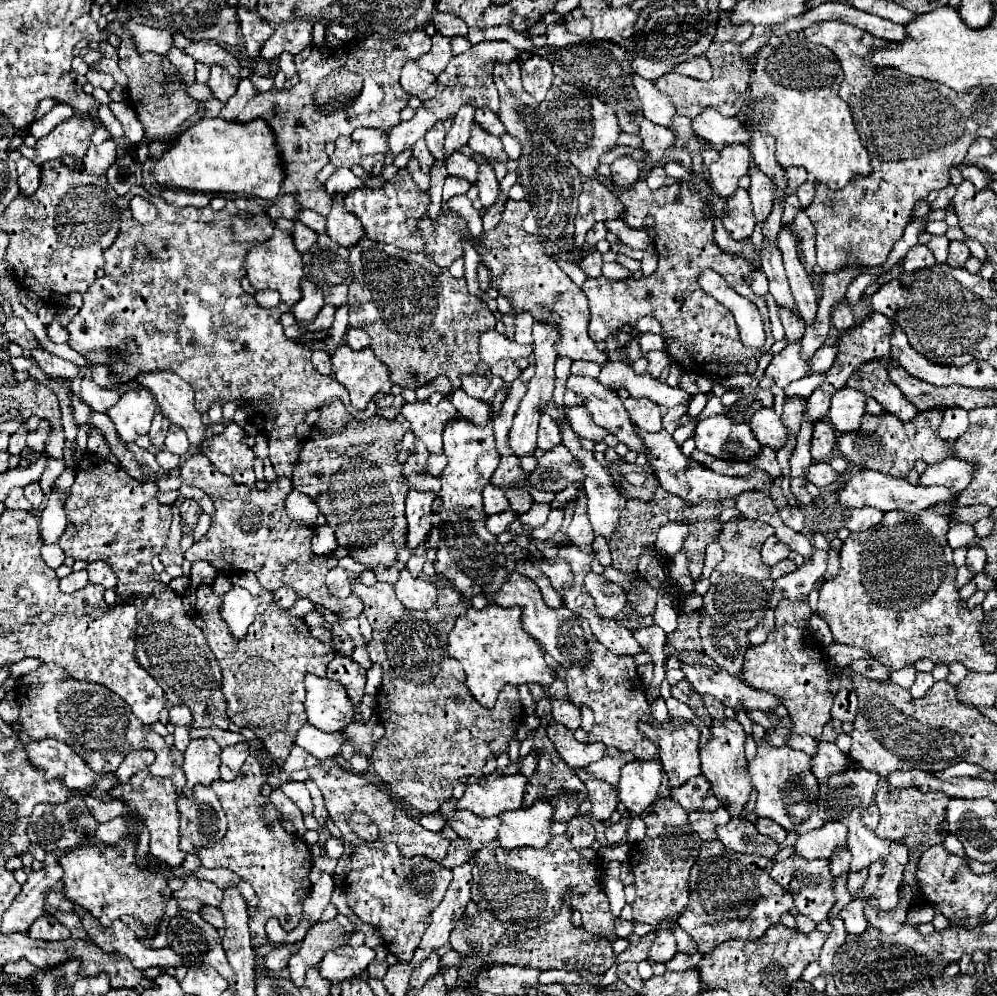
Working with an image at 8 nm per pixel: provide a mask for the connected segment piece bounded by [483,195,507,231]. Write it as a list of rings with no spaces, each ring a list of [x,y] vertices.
[[[499,195],[499,207],[495,207],[495,211],[485,211],[485,213],[483,213],[483,229],[485,229],[485,231],[491,231],[491,229],[499,223],[505,201],[507,201],[507,197]]]

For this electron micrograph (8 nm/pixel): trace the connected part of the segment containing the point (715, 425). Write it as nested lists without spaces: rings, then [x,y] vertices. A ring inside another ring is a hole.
[[[713,415],[699,421],[693,439],[699,451],[731,461],[747,461],[761,447],[751,427],[733,421],[729,415]]]

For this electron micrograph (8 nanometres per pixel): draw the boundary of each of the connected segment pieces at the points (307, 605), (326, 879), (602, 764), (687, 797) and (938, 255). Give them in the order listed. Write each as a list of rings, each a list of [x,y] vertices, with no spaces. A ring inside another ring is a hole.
[[[300,598],[293,607],[287,609],[291,617],[303,618],[308,612],[315,610],[315,605],[307,598]]]
[[[321,873],[319,881],[311,887],[309,897],[303,901],[303,915],[305,915],[309,921],[313,921],[313,923],[319,921],[323,909],[325,909],[327,903],[331,901],[333,889],[335,889],[335,885],[333,885],[333,875]]]
[[[617,753],[617,755],[605,755],[605,759],[599,759],[597,763],[591,763],[589,767],[585,769],[573,769],[573,773],[581,779],[581,781],[587,781],[587,779],[601,779],[601,781],[607,781],[611,785],[617,785],[619,783],[619,769],[621,765],[627,761],[635,759],[631,753]]]
[[[699,775],[691,781],[687,781],[681,787],[669,789],[669,797],[675,799],[679,805],[683,805],[687,811],[691,809],[717,809],[721,803],[715,801],[715,795],[711,795],[709,783]]]
[[[945,235],[933,237],[933,239],[927,243],[927,247],[933,251],[933,255],[935,255],[935,259],[937,259],[939,263],[945,263],[945,259],[947,259],[947,249],[949,249],[949,239],[947,239]]]

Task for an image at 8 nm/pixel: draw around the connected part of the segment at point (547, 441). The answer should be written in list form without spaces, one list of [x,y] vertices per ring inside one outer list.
[[[541,413],[541,423],[539,423],[539,433],[537,433],[537,447],[543,451],[549,451],[551,447],[561,443],[561,433],[559,425],[551,419],[551,415]]]

